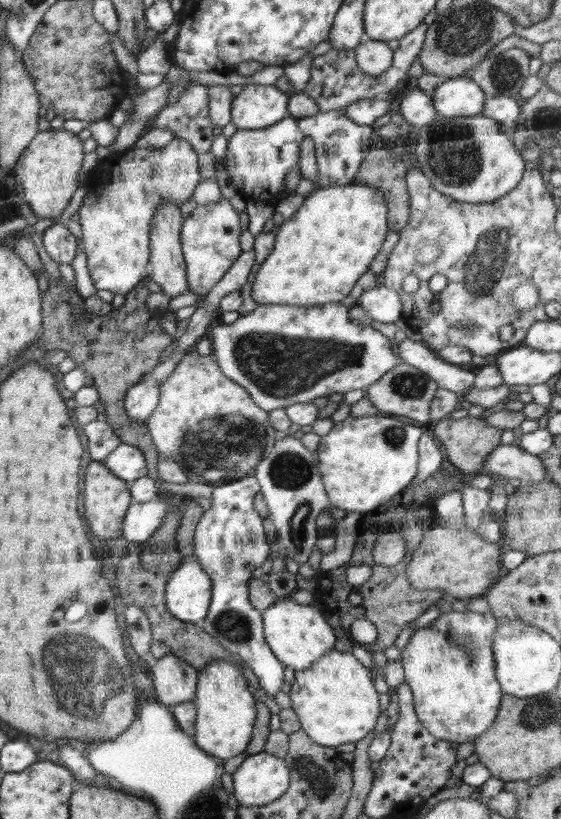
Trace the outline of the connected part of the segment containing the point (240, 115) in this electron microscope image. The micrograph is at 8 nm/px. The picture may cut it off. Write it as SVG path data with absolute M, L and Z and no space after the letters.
M247 84L236 89L231 122L242 130L277 125L289 115L288 104L288 96L274 85Z

